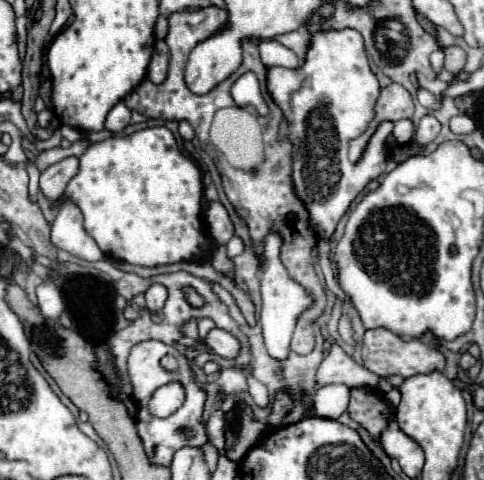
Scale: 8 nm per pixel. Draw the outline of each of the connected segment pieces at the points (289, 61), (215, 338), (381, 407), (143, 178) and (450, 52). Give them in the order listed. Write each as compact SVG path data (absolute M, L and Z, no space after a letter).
M261 41L259 51L261 51L261 61L267 67L299 67L301 65L299 57L291 49L275 41Z
M213 329L213 331L209 331L209 335L207 335L207 345L209 345L209 349L211 349L215 355L219 355L219 357L223 357L223 359L237 359L237 355L239 355L239 351L241 351L239 339L237 339L235 335L223 331L223 329Z
M353 387L351 401L347 413L353 421L357 421L363 429L369 431L371 441L381 437L381 431L393 421L395 413L385 399L385 393L377 387Z
M151 127L127 137L109 137L89 145L79 157L79 173L63 191L63 199L81 209L87 223L85 231L107 257L147 267L179 261L205 261L199 247L203 241L209 241L209 237L203 233L201 223L201 195L201 171L179 151L177 141L167 127Z
M453 45L453 47L445 47L443 53L445 53L445 69L449 73L461 73L465 67L465 59L467 59L465 51L461 47Z

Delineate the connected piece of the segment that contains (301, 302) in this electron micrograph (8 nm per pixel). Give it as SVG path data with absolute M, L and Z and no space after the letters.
M271 233L265 237L265 267L261 271L261 295L263 295L263 309L261 309L261 325L263 325L263 339L269 355L283 363L289 357L291 351L291 335L295 329L297 319L303 311L307 311L313 305L313 295L305 291L297 281L293 281L279 261L279 249L281 249L281 237L277 233Z

